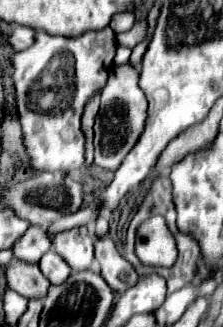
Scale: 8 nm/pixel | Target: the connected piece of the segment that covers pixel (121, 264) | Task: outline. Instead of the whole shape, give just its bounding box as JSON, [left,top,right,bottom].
[95,237,139,293]

